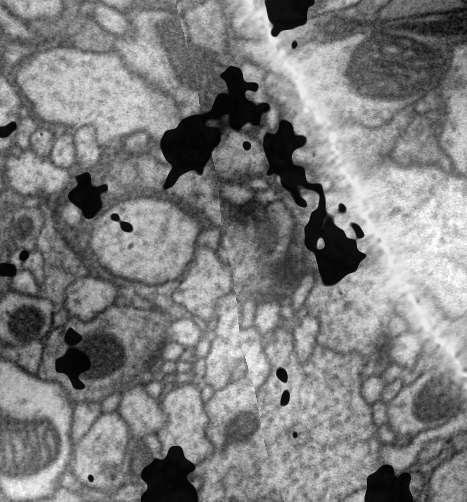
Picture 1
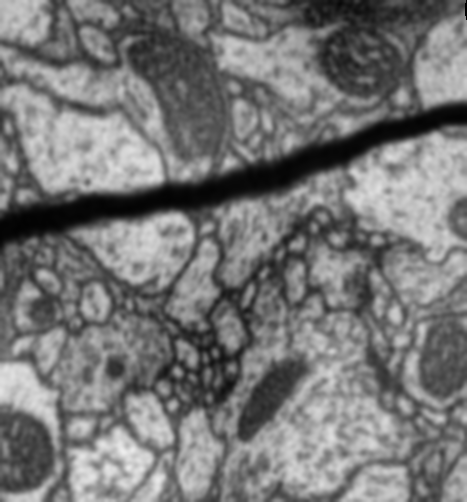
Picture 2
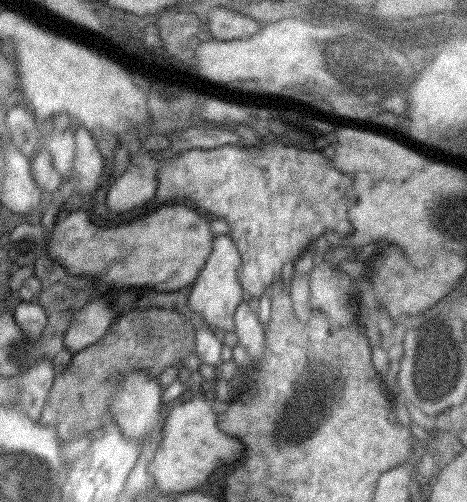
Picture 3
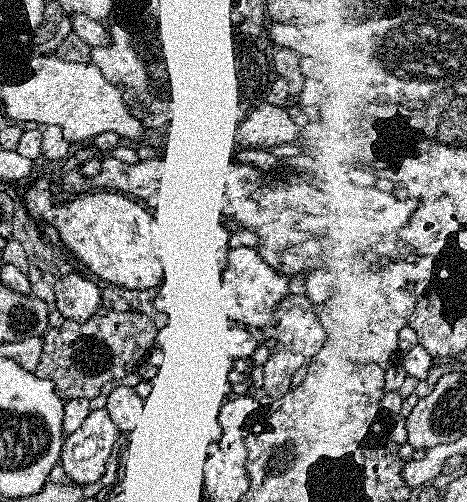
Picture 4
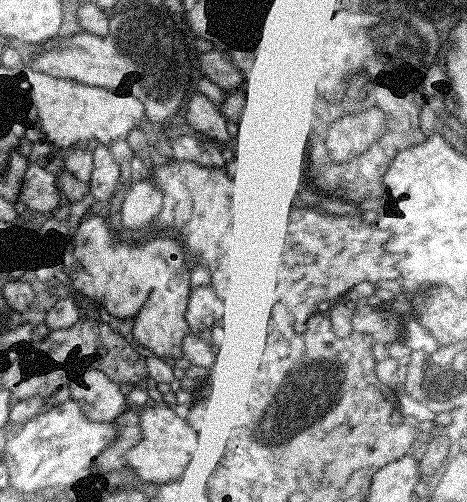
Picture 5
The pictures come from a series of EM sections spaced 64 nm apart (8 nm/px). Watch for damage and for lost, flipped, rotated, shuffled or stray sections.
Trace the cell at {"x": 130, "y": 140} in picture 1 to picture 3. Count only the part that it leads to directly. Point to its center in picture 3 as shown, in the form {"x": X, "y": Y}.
{"x": 154, "y": 143}

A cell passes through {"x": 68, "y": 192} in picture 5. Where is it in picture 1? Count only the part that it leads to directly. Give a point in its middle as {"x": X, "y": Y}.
{"x": 41, "y": 139}

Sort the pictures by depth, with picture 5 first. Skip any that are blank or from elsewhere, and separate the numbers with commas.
5, 3, 2, 4, 1

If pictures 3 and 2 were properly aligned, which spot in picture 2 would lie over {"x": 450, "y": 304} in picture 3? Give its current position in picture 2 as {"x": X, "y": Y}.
{"x": 462, "y": 294}

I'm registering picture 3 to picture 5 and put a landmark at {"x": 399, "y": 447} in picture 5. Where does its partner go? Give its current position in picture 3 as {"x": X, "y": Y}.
{"x": 399, "y": 452}

